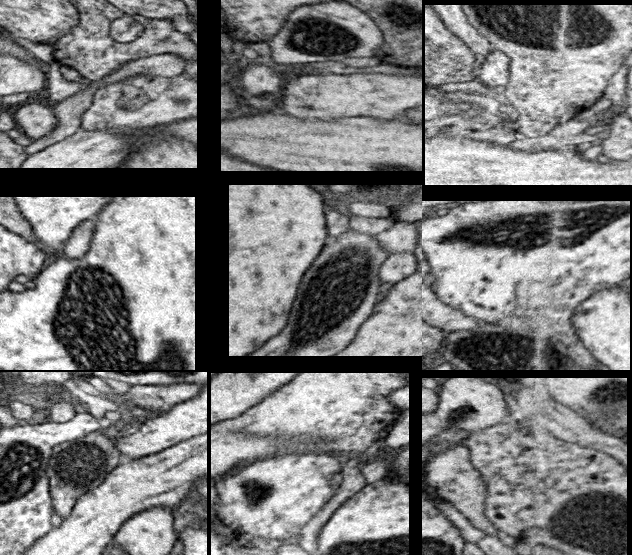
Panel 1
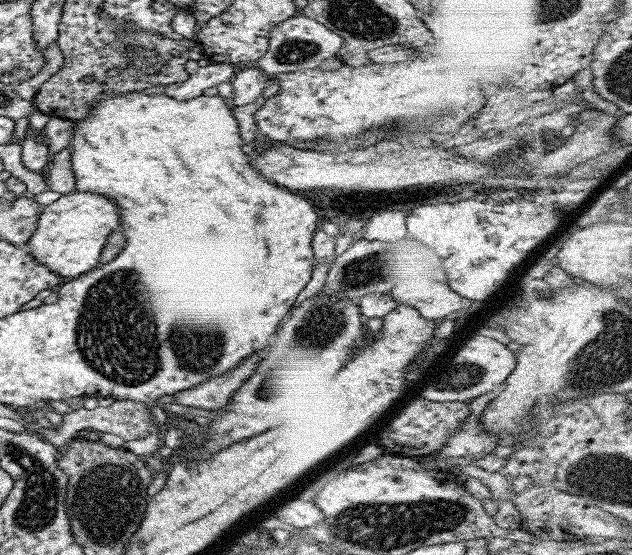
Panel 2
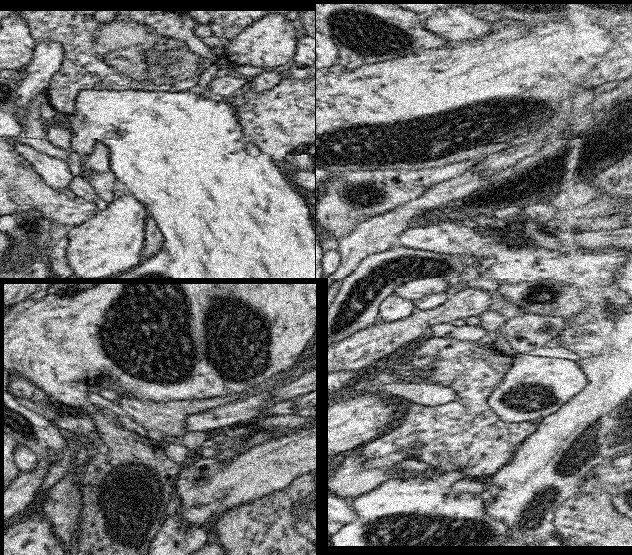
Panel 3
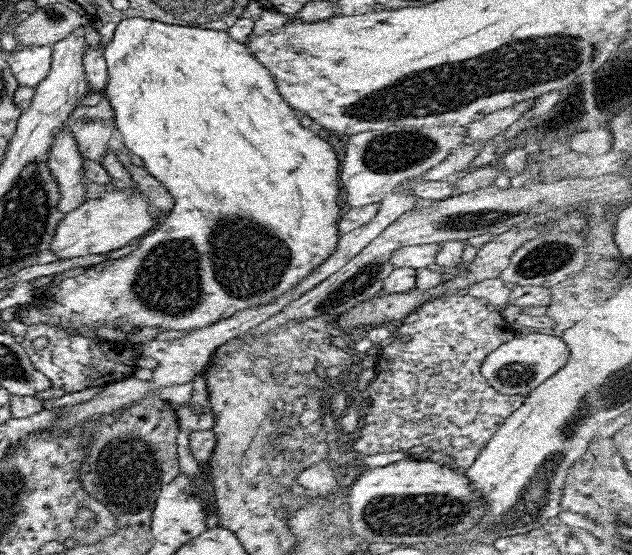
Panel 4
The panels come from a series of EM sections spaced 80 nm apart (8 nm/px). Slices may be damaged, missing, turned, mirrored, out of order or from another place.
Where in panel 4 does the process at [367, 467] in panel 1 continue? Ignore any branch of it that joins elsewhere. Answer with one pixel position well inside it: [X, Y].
[522, 363]

